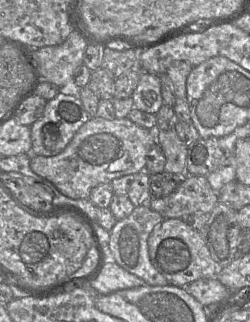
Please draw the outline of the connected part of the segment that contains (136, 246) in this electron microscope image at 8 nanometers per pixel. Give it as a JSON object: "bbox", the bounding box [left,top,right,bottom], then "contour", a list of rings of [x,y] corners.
{"bbox":[108,206,168,285],"contour":[[[149,206],[135,207],[129,216],[122,220],[117,220],[111,229],[108,243],[108,259],[113,260],[129,273],[141,278],[147,285],[168,285],[168,280],[151,263],[147,243],[154,227],[163,220],[164,218],[159,213],[151,210]]]}

